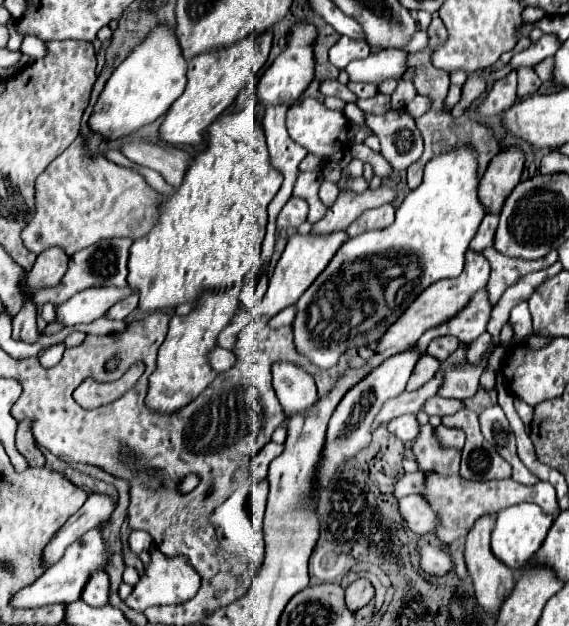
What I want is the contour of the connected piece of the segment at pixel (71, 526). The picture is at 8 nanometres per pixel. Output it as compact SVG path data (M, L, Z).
M91 494L87 498L87 502L81 506L81 510L77 514L73 514L63 526L61 530L51 538L51 542L47 544L45 548L45 566L53 566L61 556L63 556L63 550L73 544L79 536L83 536L85 532L89 530L95 530L95 528L101 528L111 512L115 510L117 506L117 500L107 496L107 494Z

